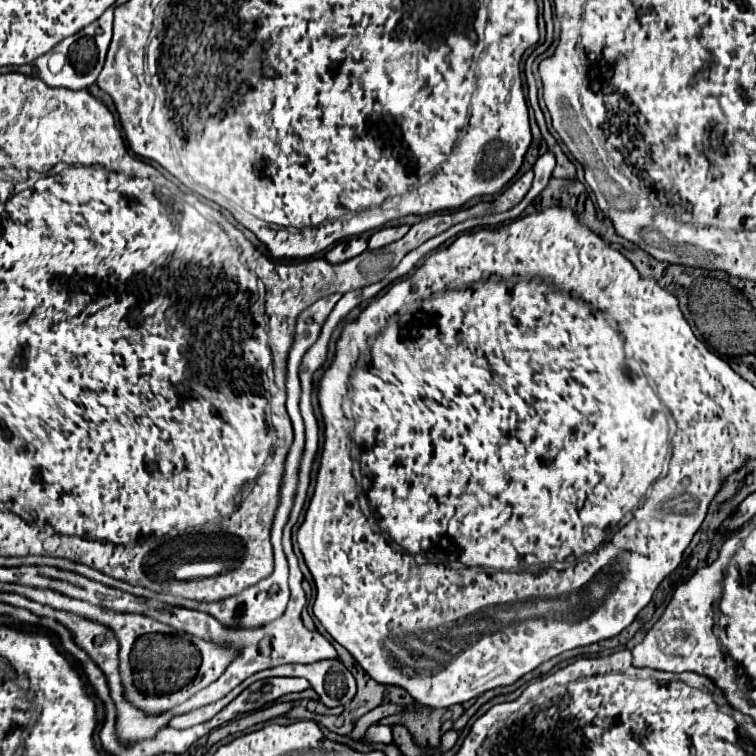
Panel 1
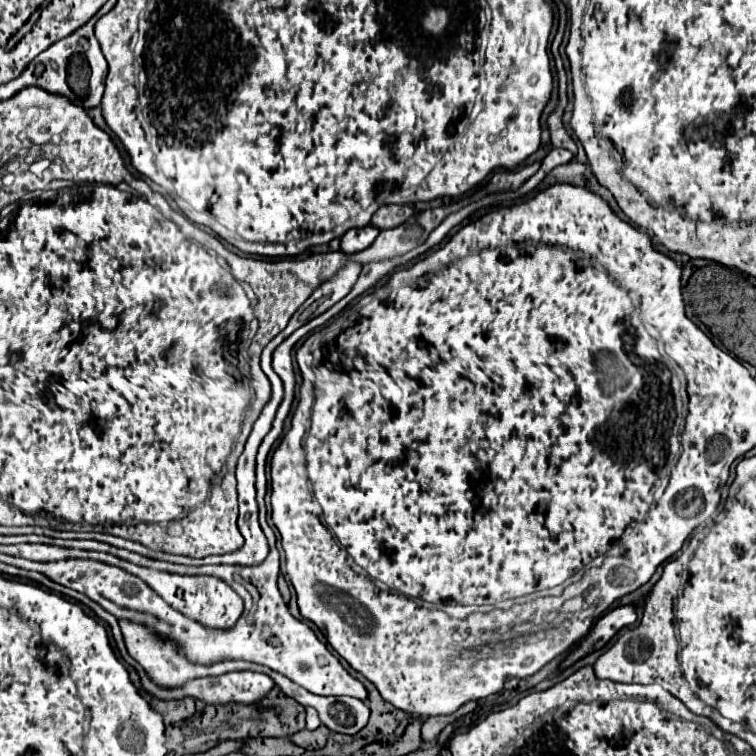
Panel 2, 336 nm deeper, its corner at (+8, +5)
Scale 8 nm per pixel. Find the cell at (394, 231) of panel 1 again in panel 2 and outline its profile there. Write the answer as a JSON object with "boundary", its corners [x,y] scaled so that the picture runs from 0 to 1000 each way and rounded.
{"boundary":[[[504,272],[493,283],[491,296],[501,304],[515,304],[515,302],[522,302],[522,299],[538,294],[544,286],[546,286],[544,272]]]}

